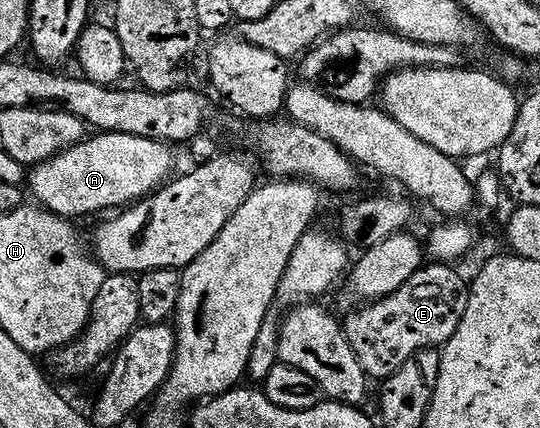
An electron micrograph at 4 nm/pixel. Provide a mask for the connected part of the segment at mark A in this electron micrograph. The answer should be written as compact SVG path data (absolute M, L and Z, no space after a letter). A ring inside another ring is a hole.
M94 133L86 137L76 146L54 155L43 162L36 171L37 178L41 181L40 205L49 213L70 220L78 220L84 214L97 214L100 210L113 210L136 204L142 198L161 189L170 181L173 170L173 154L168 145L156 142L150 138L140 138L130 134Z

